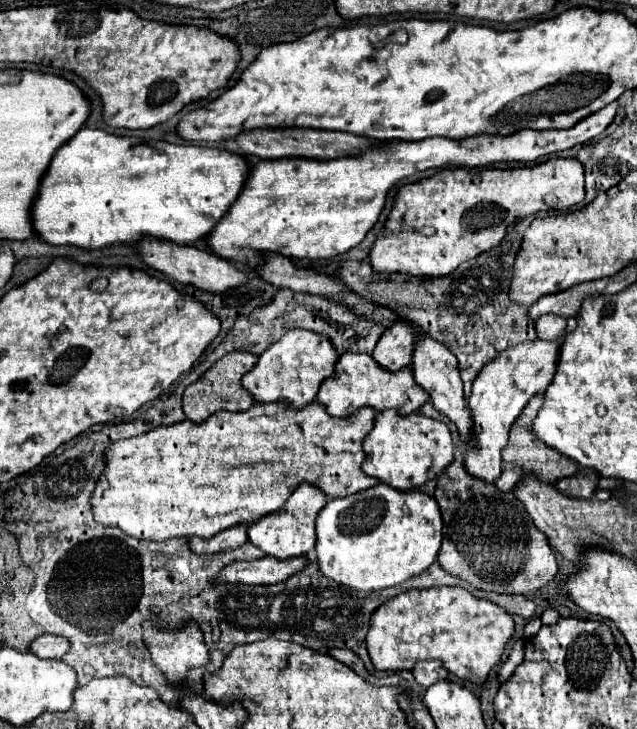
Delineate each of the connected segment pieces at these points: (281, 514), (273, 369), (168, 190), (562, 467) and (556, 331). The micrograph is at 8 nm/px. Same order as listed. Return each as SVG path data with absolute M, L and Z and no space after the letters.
M303 482L285 502L285 506L281 506L281 510L259 518L255 524L249 526L249 540L261 548L265 554L271 554L275 558L295 558L301 554L307 554L309 550L313 550L315 546L315 518L317 514L323 510L323 506L327 504L325 494L321 494L321 490L309 486L309 482Z
M289 330L279 342L269 346L259 356L259 362L243 376L243 384L253 392L257 402L287 400L301 408L317 398L319 386L329 374L333 374L337 358L339 352L325 334L311 330Z
M81 128L55 152L41 178L31 206L33 232L51 246L77 246L85 250L103 250L115 244L133 246L141 242L143 236L175 244L195 244L203 240L231 208L247 174L247 160L227 150L191 144L177 146L169 142L147 144L129 136Z
M537 394L535 398L529 400L529 404L525 406L525 410L519 414L517 422L513 422L511 434L509 434L509 442L507 442L505 450L503 450L503 460L509 462L513 468L517 468L517 470L521 470L521 472L537 474L539 480L553 484L553 482L557 482L557 480L561 480L561 478L565 478L565 476L573 476L579 466L577 466L573 460L565 458L563 454L553 452L553 450L551 450L549 446L545 446L541 440L535 440L535 436L533 436L533 432L531 432L531 424L533 424L533 420L535 420L541 404L543 404L543 396Z
M545 314L535 322L537 338L541 340L559 340L567 332L567 318L557 314Z

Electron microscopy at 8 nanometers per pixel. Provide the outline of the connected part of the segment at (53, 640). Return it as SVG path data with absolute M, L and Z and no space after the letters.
M43 634L31 642L29 650L39 658L57 658L59 660L69 650L69 642L65 642L65 638L61 638L61 636Z

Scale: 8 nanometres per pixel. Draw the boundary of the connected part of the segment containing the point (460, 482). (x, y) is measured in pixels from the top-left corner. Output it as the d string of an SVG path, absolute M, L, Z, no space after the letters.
M453 460L437 478L435 500L443 514L445 538L439 550L439 564L445 572L459 576L477 590L499 592L499 594L529 594L547 586L557 574L557 560L547 538L533 526L527 510L521 506L519 498L513 492L501 492L495 484L483 482L471 476L463 462Z

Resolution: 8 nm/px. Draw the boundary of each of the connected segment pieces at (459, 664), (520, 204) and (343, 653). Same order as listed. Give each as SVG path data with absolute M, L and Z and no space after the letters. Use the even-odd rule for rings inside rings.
M443 586L429 590L411 590L379 606L379 610L371 618L367 634L367 650L375 670L413 670L413 666L421 660L441 660L443 668L455 674L457 678L483 684L489 672L499 664L513 632L515 622L511 614L507 614L501 606L487 600L477 600L463 588Z
M557 158L543 164L511 170L441 170L431 178L423 178L415 184L401 186L395 194L391 214L385 222L383 232L373 242L369 262L373 272L401 272L409 276L447 276L461 262L477 258L479 254L501 244L509 226L517 224L525 216L549 212L549 210L567 210L579 204L585 196L583 188L583 166L575 158Z
M329 650L329 654L335 658L335 660L339 660L339 662L343 662L343 664L347 664L349 668L357 668L355 666L355 662L359 662L359 658L355 656L355 652L351 652L351 650Z

